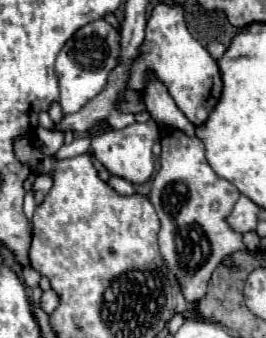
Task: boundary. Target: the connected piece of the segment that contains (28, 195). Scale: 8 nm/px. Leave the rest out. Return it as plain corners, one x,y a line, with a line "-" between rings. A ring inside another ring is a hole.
31,189
25,193
23,209
26,217
30,222
30,227
32,228
32,216
34,215
34,211
36,208
35,198
34,198
34,190

